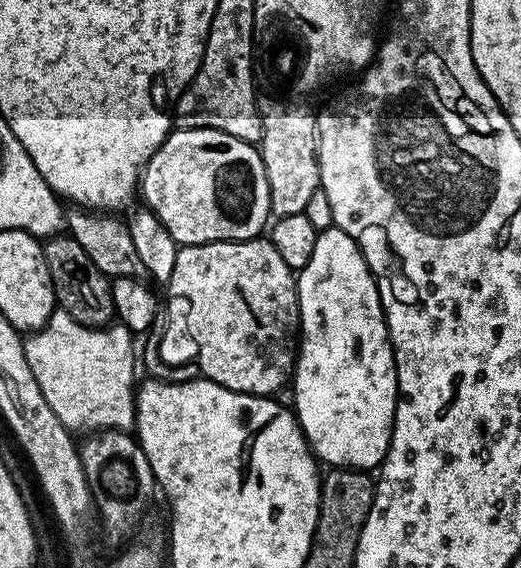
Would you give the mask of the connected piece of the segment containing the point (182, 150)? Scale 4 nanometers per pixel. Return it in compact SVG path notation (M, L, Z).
M175 128L165 138L165 142L153 154L153 158L149 158L149 162L143 166L143 174L141 177L141 200L145 203L146 211L153 213L161 222L161 226L165 226L165 230L169 230L169 234L174 238L176 245L185 244L212 244L218 240L253 240L260 235L259 232L268 227L269 217L271 216L271 203L269 202L269 178L265 174L265 162L263 155L259 153L256 145L245 142L241 138L233 138L233 134L225 134L221 130L213 130L212 128Z

